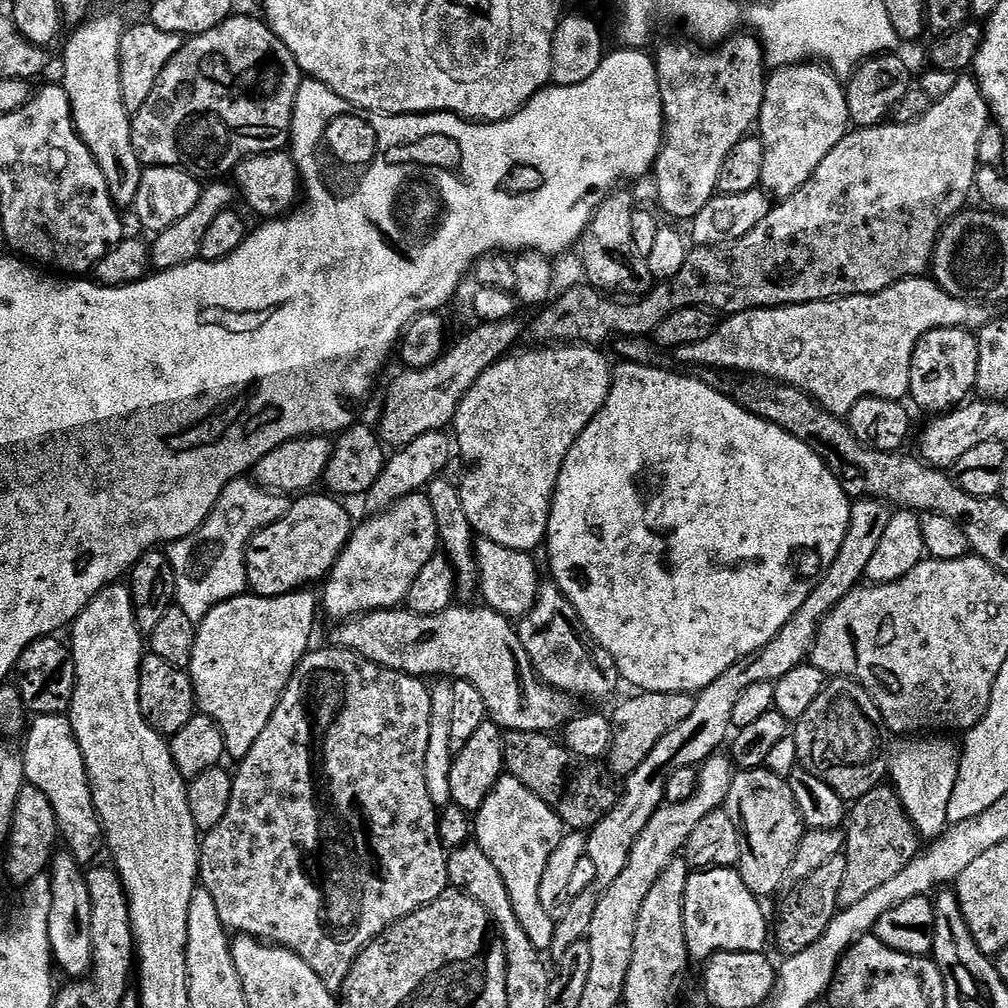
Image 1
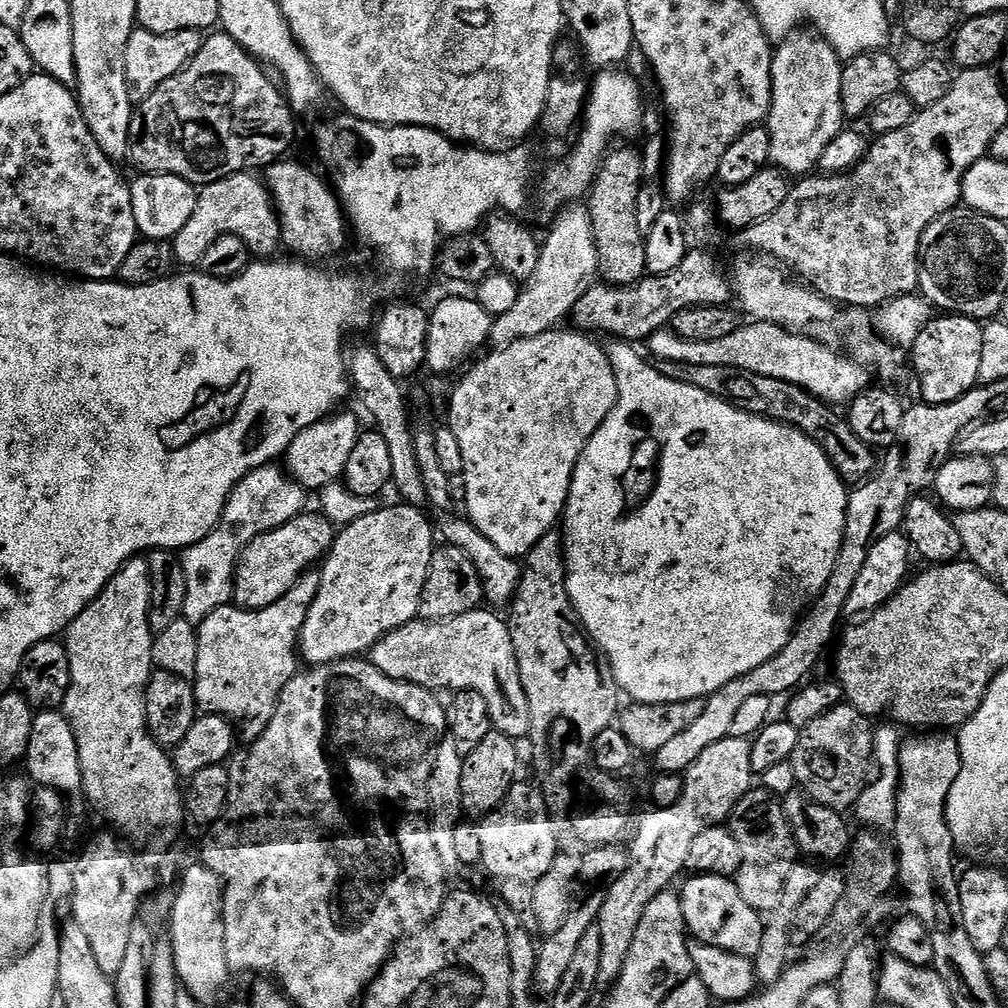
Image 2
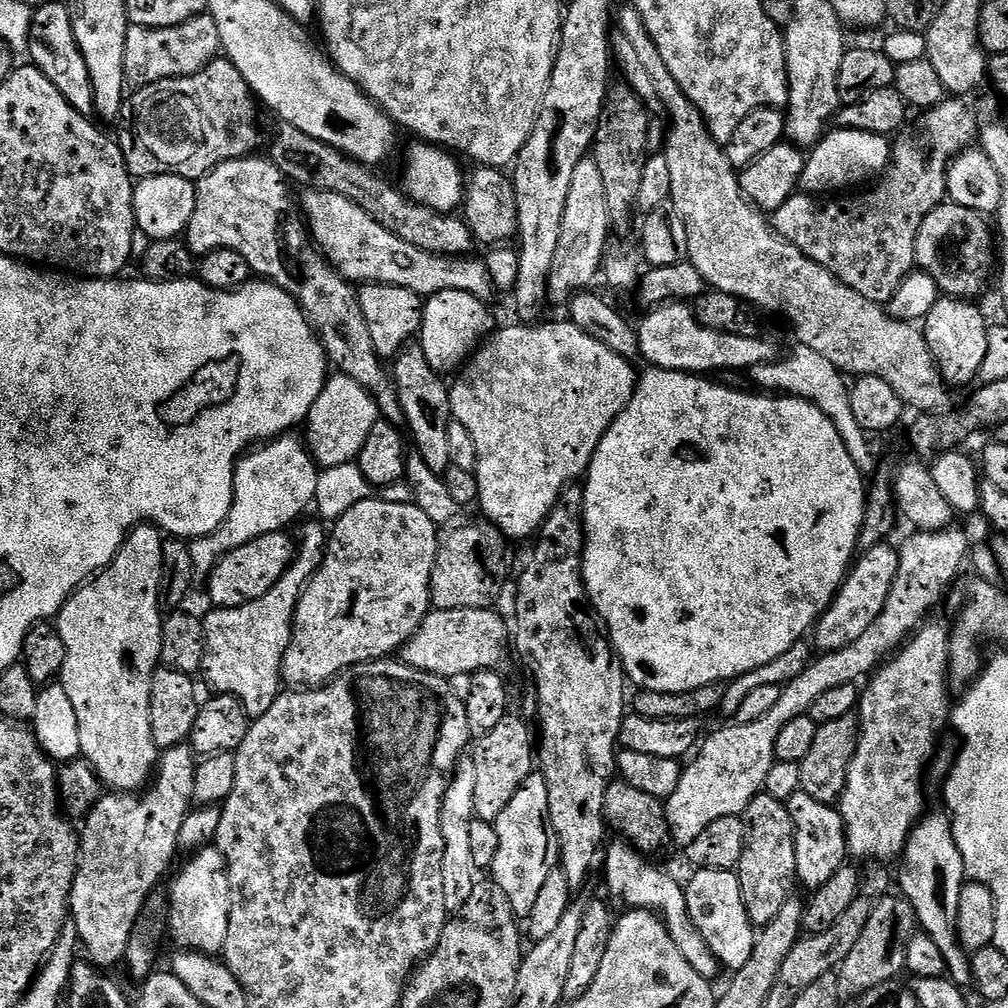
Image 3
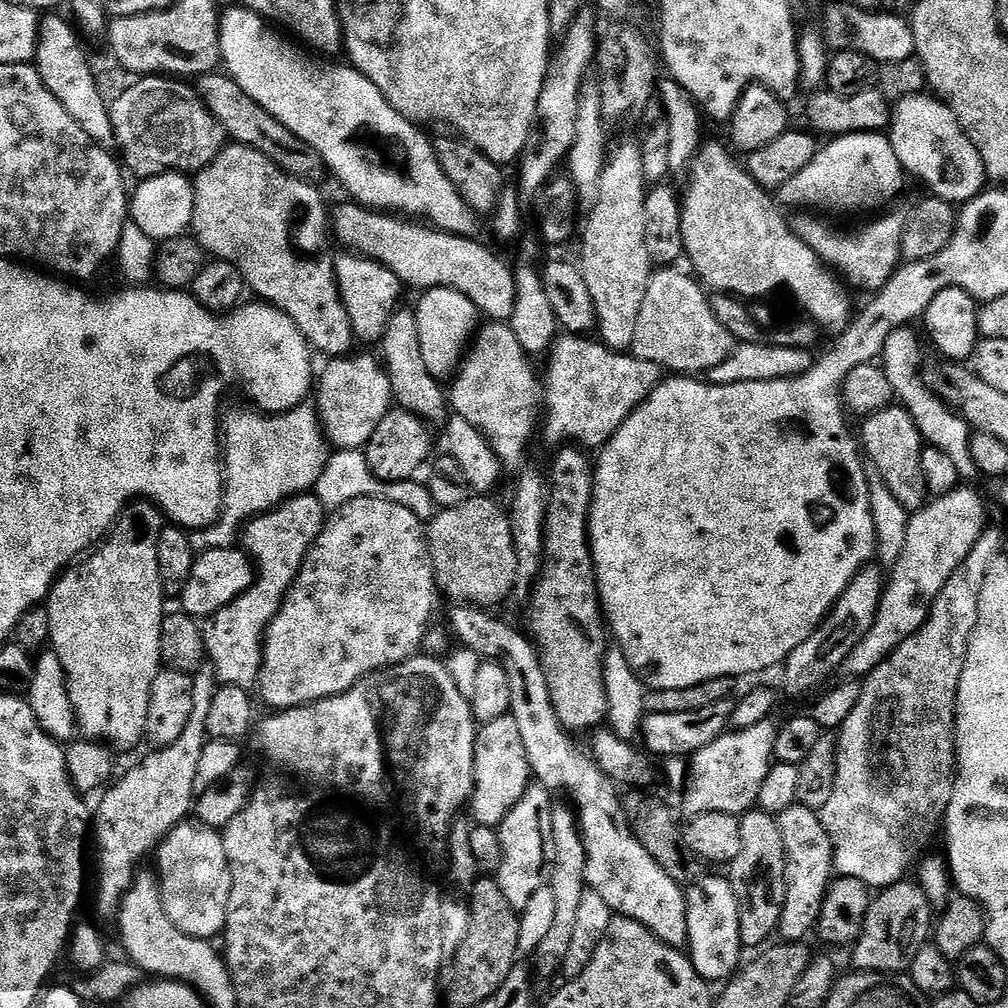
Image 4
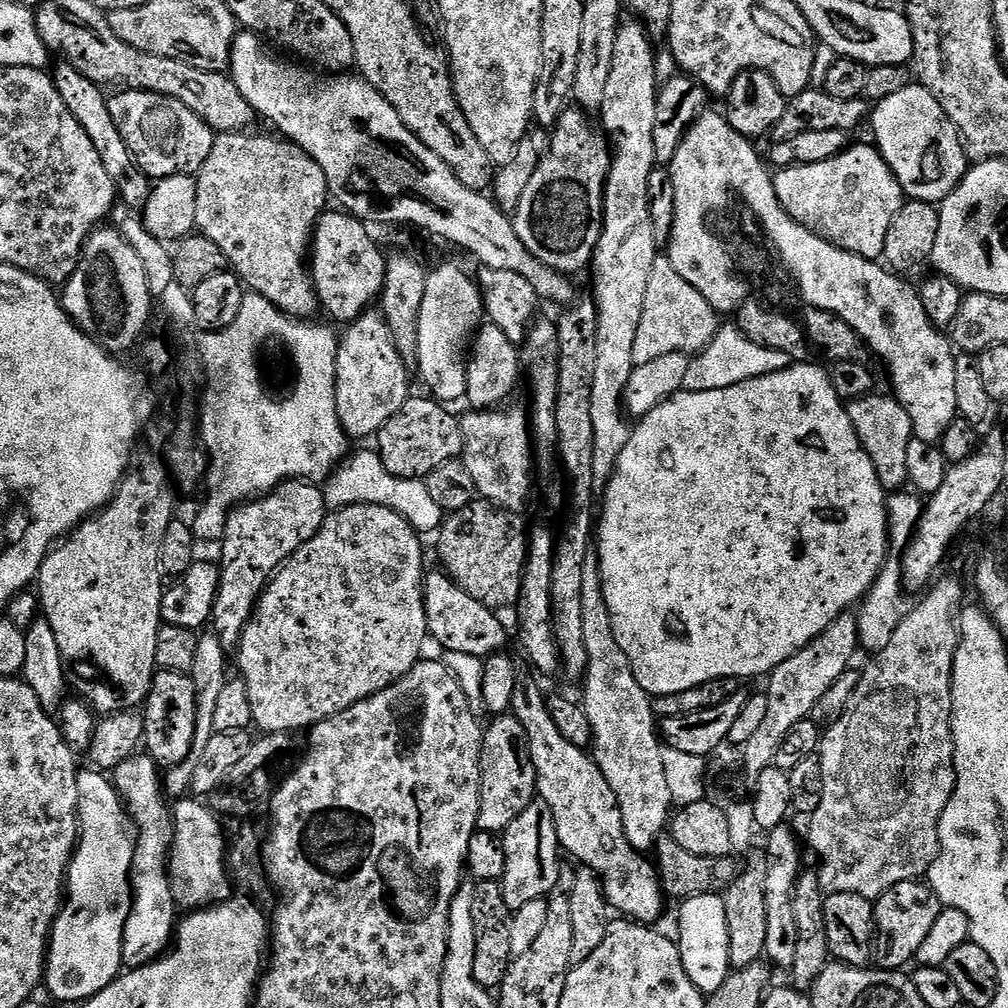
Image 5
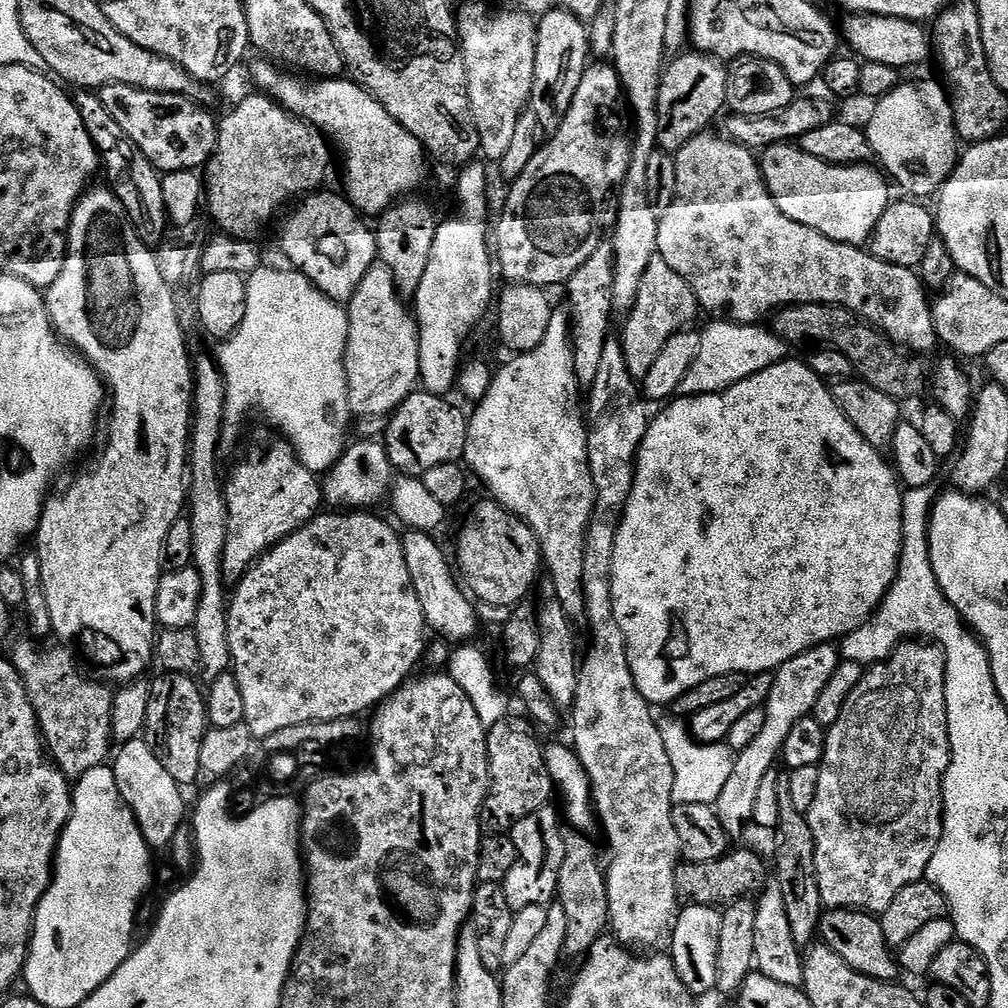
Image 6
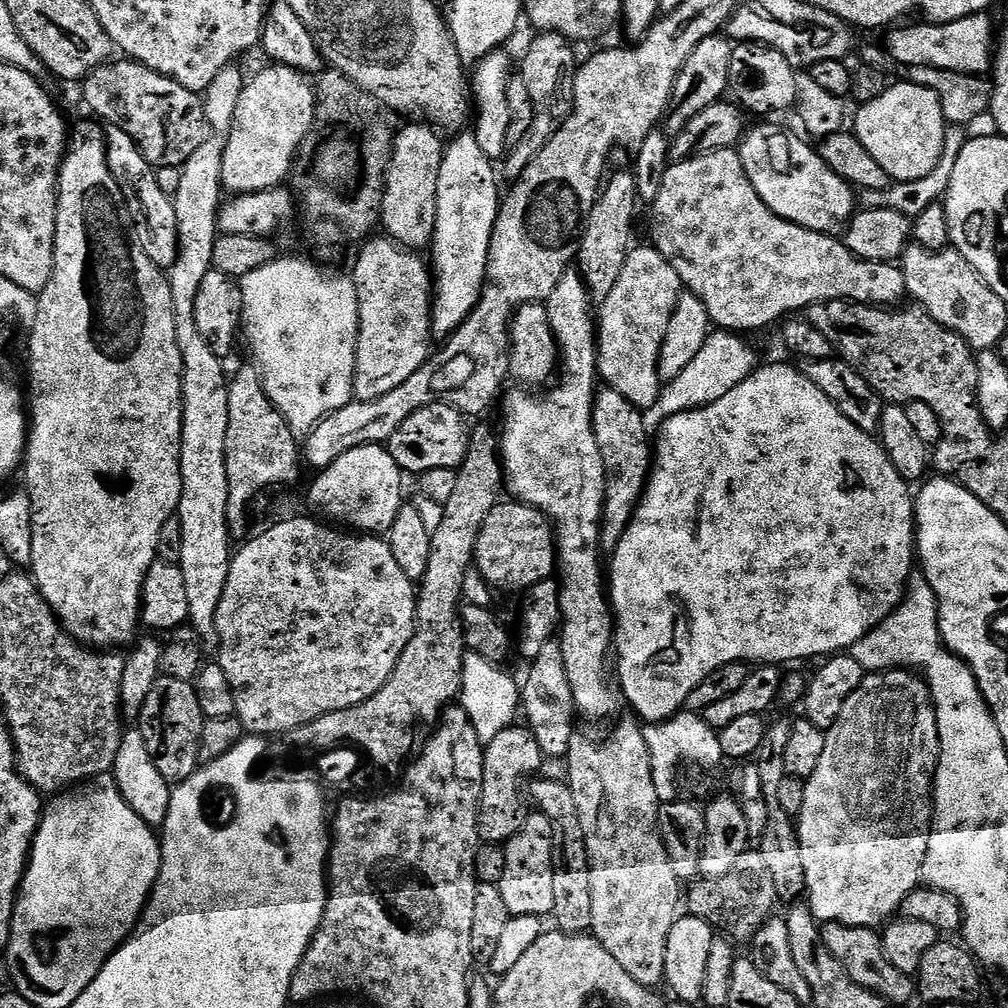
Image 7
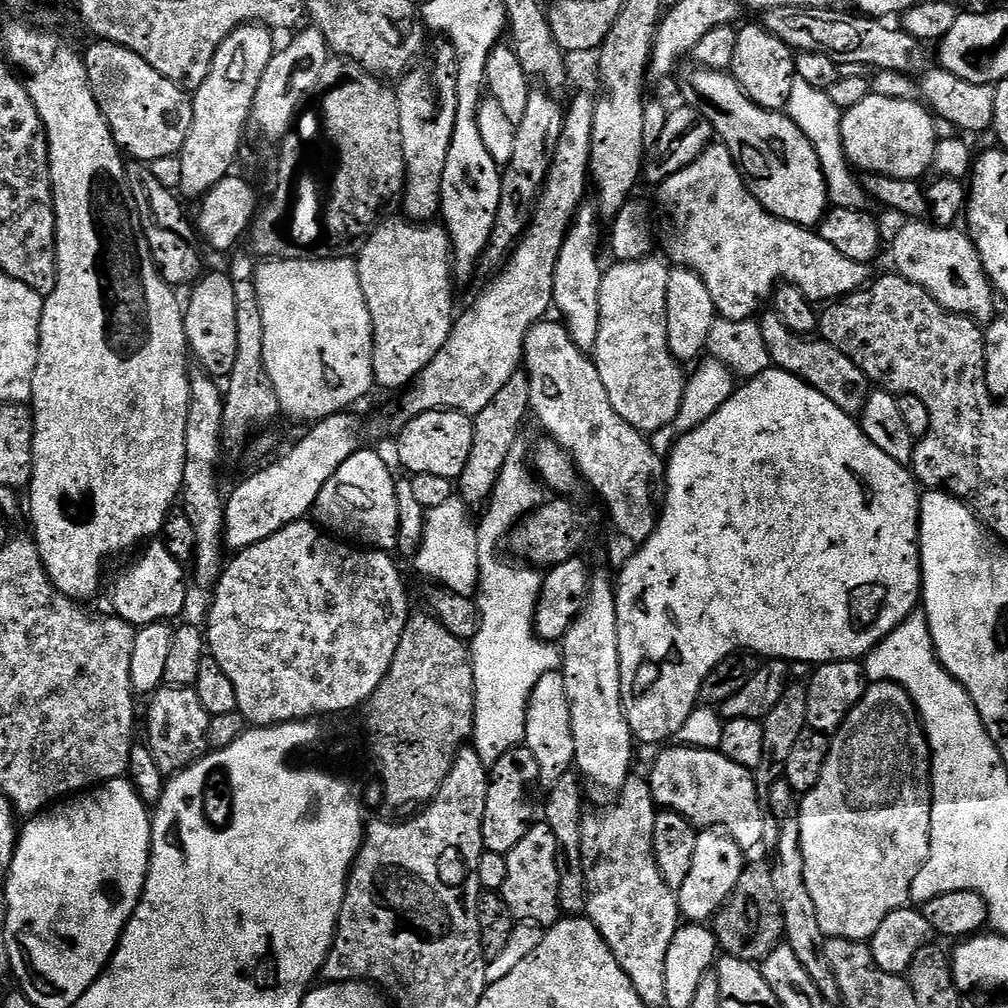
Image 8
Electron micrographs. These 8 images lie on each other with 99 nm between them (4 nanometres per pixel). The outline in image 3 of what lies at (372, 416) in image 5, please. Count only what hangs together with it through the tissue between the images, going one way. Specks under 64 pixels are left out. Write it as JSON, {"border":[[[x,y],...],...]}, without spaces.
{"border":[[[329,375],[314,406],[310,406],[306,421],[306,447],[321,469],[351,464],[359,457],[362,445],[366,443],[370,430],[374,430],[377,419],[372,395],[361,384],[354,382],[354,378],[349,376]]]}

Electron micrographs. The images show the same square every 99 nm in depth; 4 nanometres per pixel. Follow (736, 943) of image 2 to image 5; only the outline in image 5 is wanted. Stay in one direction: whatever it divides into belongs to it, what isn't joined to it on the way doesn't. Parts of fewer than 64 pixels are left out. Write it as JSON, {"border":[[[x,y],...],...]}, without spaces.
{"border":[[[703,892],[683,901],[680,907],[680,936],[678,943],[682,954],[682,966],[686,966],[686,975],[690,982],[698,986],[705,997],[713,996],[722,982],[733,971],[730,962],[730,925],[726,922],[726,902],[723,895]]]}

